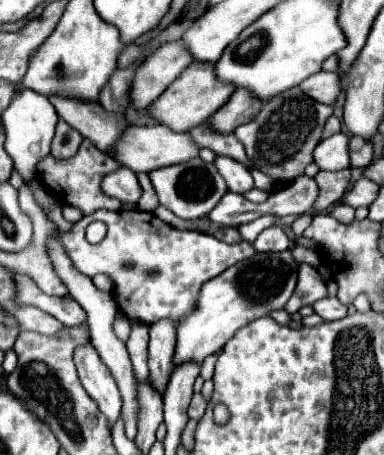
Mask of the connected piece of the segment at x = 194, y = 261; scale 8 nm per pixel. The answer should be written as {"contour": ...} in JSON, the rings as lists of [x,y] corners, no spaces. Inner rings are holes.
{"contour":[[[96,211],[82,217],[70,233],[60,233],[60,243],[74,261],[76,269],[88,277],[104,273],[114,283],[114,301],[128,321],[152,325],[160,319],[170,319],[178,325],[186,319],[198,301],[200,287],[224,273],[228,267],[256,255],[252,243],[242,241],[228,245],[202,231],[182,231],[160,221],[154,213],[130,211]],[[92,221],[104,221],[108,233],[104,241],[92,245],[86,241],[86,227]]]}

